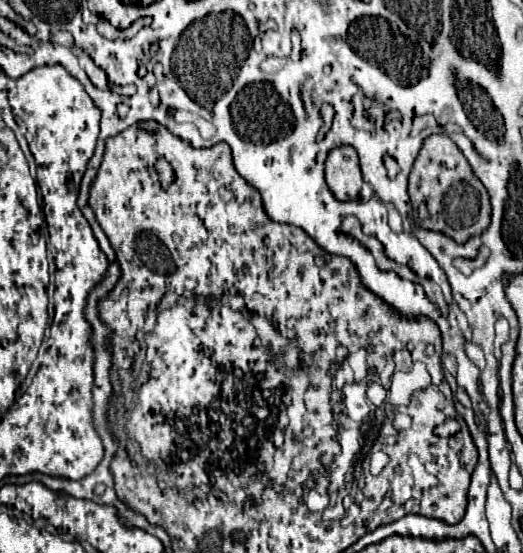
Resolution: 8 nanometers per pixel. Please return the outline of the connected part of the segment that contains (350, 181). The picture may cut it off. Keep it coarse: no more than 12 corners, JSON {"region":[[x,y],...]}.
{"region":[[336,146],[326,158],[326,182],[338,200],[362,188],[358,154]]}

